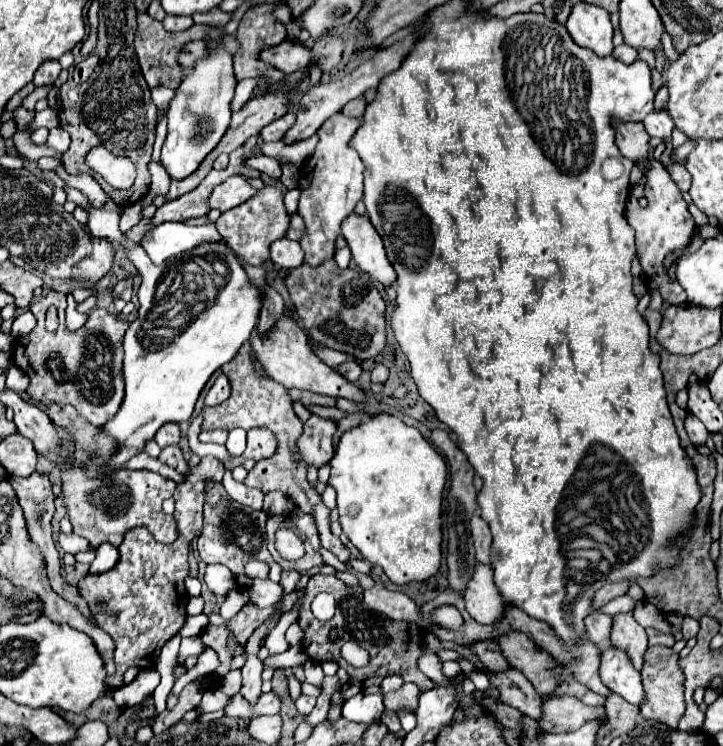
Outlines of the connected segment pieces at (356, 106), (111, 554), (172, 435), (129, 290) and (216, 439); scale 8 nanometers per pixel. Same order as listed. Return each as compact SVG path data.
M361 95L361 97L353 99L353 101L349 101L349 103L343 107L341 113L343 113L343 115L349 115L349 117L363 117L365 107L367 107L367 101L365 101L365 97Z
M101 543L97 547L97 557L91 563L91 573L105 573L105 571L113 569L117 561L119 561L119 549L109 543L105 543L105 545Z
M165 423L165 427L161 427L161 431L157 431L155 441L157 441L159 447L167 447L167 445L179 443L179 425Z
M123 279L115 285L113 289L113 295L115 295L115 311L119 313L129 301L131 301L131 295L133 295L133 281L131 279Z
M217 429L217 431L201 431L199 441L201 443L219 443L219 445L225 445L227 431L221 431L221 429Z

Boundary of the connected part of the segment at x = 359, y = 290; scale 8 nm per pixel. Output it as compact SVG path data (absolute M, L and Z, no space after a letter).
M327 259L319 267L303 265L301 269L289 271L285 277L285 285L291 297L291 311L295 309L299 319L303 321L303 329L309 333L309 337L325 347L331 347L335 351L347 353L357 357L359 361L377 357L385 347L385 301L381 293L377 291L373 279L357 269L339 269L335 259Z

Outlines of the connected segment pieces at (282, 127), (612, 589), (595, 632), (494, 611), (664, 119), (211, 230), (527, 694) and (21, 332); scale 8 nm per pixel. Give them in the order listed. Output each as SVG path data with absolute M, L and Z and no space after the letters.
M287 113L287 115L283 115L281 119L265 125L265 127L261 129L263 141L281 141L283 135L287 133L287 129L291 129L293 123L295 123L295 115L293 115L293 113Z
M605 583L593 597L593 603L591 607L593 609L601 609L605 603L609 603L611 599L619 597L619 595L625 595L627 593L627 587L629 583Z
M593 611L591 615L585 617L585 633L601 651L611 645L611 627L613 627L613 617L601 611Z
M477 563L463 599L469 615L481 625L493 625L505 615L507 603L501 599L501 593L493 583L493 571L487 565Z
M665 109L651 111L643 119L643 125L645 125L645 129L647 129L647 133L651 137L659 137L661 141L669 139L671 137L671 131L673 131L673 119L671 119L671 115Z
M163 223L149 231L141 239L141 247L147 251L155 265L161 265L171 255L179 255L183 251L193 249L197 243L207 239L221 239L215 229L215 223L207 223L203 227L191 227L185 223Z
M509 669L503 675L489 675L491 683L501 691L501 701L519 709L523 715L531 719L541 719L541 703L543 697L537 695L533 685L521 675L517 669Z
M25 309L25 311L21 311L21 313L15 317L11 335L13 335L13 337L25 337L33 327L35 327L35 317L33 317L33 313L31 313L29 309Z

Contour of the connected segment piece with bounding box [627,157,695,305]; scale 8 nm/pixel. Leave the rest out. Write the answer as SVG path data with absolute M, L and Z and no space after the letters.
M645 157L645 159L639 159L637 165L641 167L643 175L647 177L645 197L647 197L649 205L645 209L641 209L639 205L627 205L627 221L635 229L635 243L637 243L637 253L639 253L639 259L641 259L641 267L643 267L645 275L649 277L651 291L659 289L665 303L669 303L669 305L685 303L687 295L677 281L671 281L667 277L667 273L663 269L663 259L669 253L673 253L677 249L683 249L691 241L695 221L693 221L691 213L687 211L687 203L685 203L679 187L675 185L675 181L667 173L667 169L657 159Z

